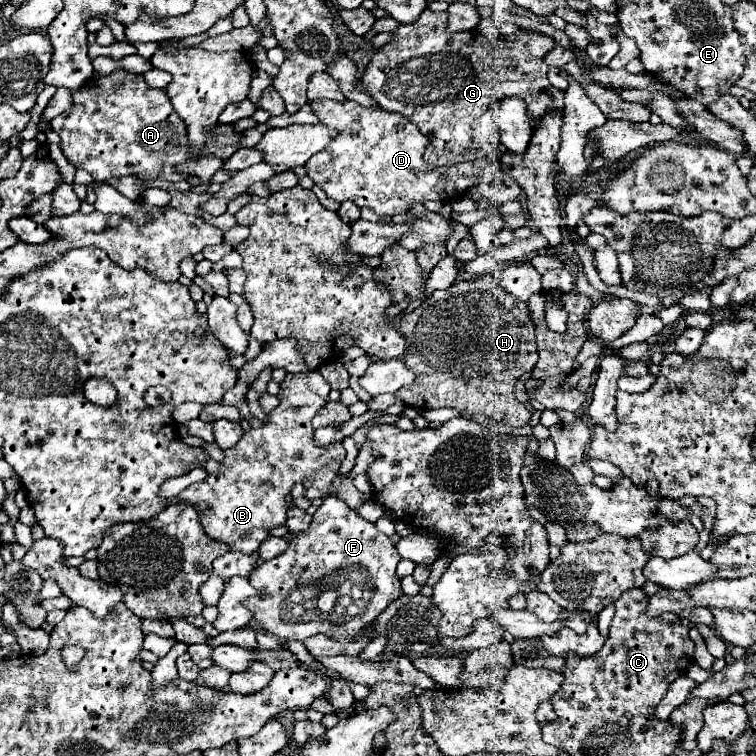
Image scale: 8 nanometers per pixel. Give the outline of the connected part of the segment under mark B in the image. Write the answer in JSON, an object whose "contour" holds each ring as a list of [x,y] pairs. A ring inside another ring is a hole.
{"contour":[[[319,371],[301,375],[287,373],[277,395],[279,405],[271,411],[269,421],[261,429],[245,431],[239,443],[225,451],[219,475],[209,475],[205,481],[193,483],[177,495],[179,501],[189,501],[197,507],[201,525],[211,539],[225,541],[233,551],[257,553],[259,545],[269,537],[269,531],[285,524],[285,495],[291,493],[296,483],[309,477],[313,483],[305,495],[309,499],[325,497],[345,459],[341,443],[325,447],[313,445],[311,419],[329,401],[329,391],[331,387]]]}

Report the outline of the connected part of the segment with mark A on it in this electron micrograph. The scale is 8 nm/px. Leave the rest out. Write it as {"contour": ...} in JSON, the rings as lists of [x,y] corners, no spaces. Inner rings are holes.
{"contour":[[[115,71],[107,77],[93,75],[87,85],[73,91],[73,107],[51,121],[53,131],[61,133],[61,149],[73,167],[85,169],[95,181],[107,181],[109,177],[137,175],[147,181],[181,181],[187,175],[175,171],[177,163],[191,159],[185,151],[187,131],[183,133],[183,121],[171,109],[171,103],[163,89],[151,89],[143,75]]]}

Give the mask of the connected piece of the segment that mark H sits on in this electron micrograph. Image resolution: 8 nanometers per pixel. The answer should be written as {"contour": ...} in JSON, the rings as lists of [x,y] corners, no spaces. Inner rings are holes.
{"contour":[[[497,271],[487,275],[479,275],[467,281],[457,281],[449,289],[433,291],[433,295],[421,303],[415,311],[403,315],[401,319],[401,335],[407,341],[405,349],[405,365],[417,377],[409,387],[399,389],[395,393],[405,405],[417,409],[433,409],[433,407],[451,407],[461,413],[461,417],[487,415],[491,421],[523,427],[531,419],[531,411],[515,399],[513,387],[517,379],[533,371],[537,363],[537,347],[535,347],[535,323],[529,317],[529,309],[523,301],[511,297],[499,281],[495,281]]]}

